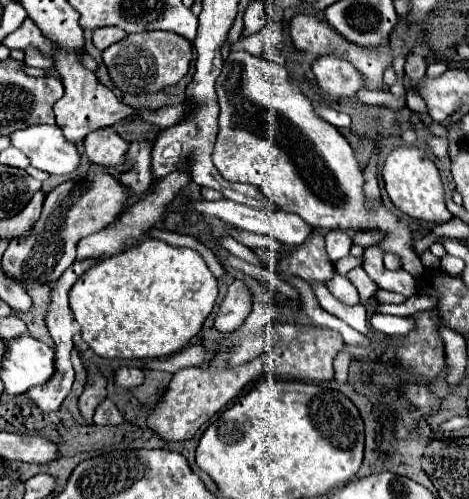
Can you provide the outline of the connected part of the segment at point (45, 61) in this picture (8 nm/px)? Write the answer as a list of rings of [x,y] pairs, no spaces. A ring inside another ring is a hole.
[[[28,47],[28,49],[26,49],[24,63],[26,63],[28,67],[40,67],[40,69],[46,69],[46,71],[54,67],[52,61],[50,61],[48,57],[44,57],[44,55],[40,53],[40,49],[36,49],[36,47]]]

